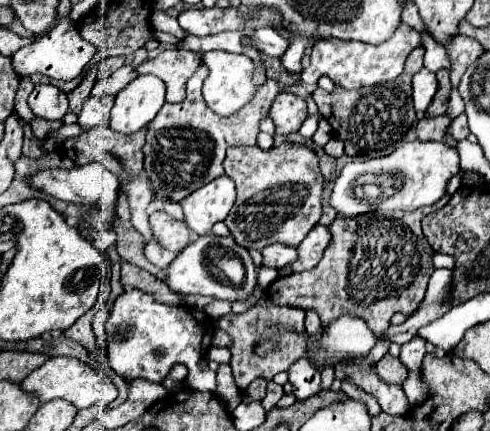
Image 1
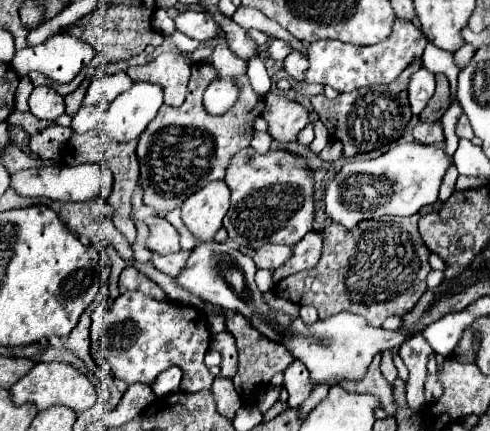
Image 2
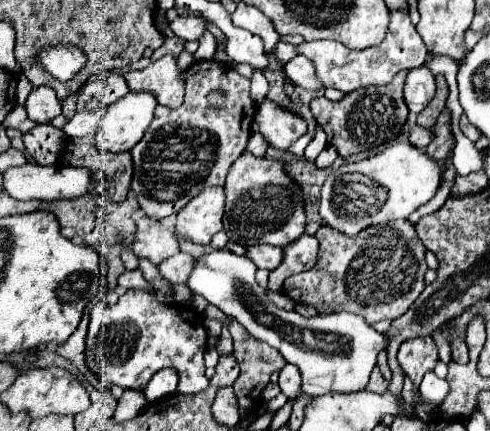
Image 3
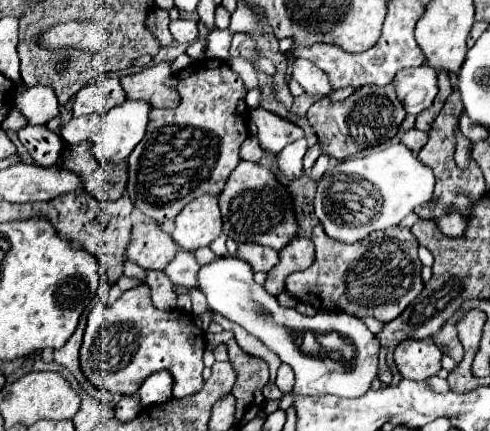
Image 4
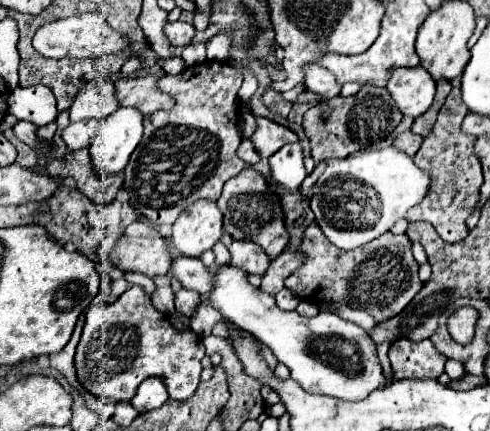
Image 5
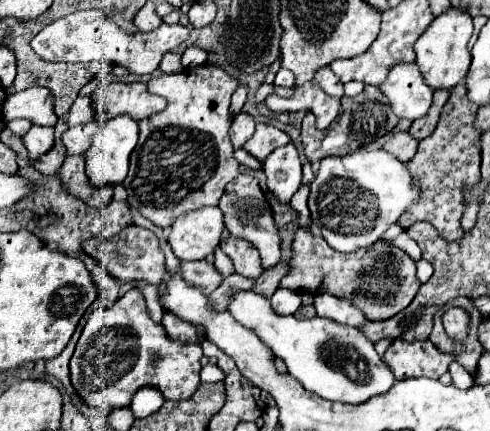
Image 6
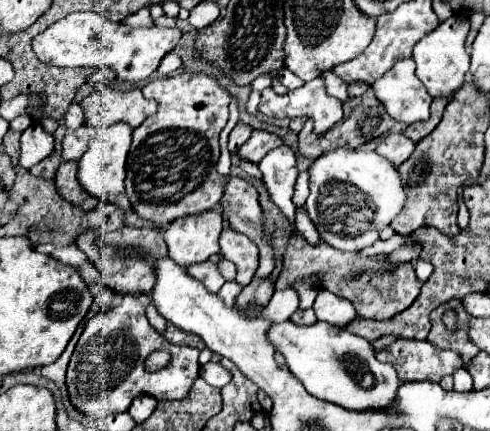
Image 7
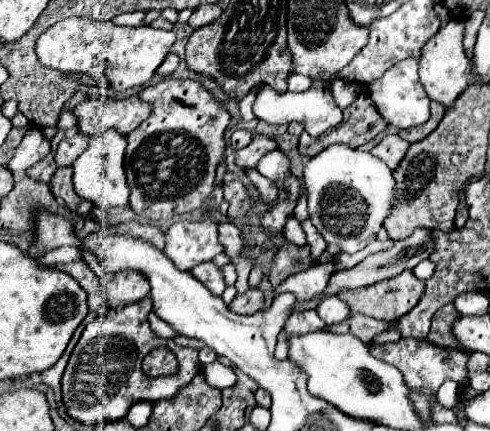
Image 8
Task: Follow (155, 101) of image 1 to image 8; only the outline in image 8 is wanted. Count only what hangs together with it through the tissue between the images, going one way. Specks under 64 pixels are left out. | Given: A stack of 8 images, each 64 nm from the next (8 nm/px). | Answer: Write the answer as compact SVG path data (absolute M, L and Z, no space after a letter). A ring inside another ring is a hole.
M112 130L88 142L88 148L72 164L74 192L82 200L90 200L94 202L94 206L100 206L100 208L128 206L130 188L126 184L126 172L124 172L124 144L126 144L126 138Z

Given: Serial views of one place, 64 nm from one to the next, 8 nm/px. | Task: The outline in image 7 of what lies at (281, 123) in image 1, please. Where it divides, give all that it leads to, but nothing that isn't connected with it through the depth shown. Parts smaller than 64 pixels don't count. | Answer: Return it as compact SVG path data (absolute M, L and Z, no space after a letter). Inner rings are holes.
M254 130L250 140L238 150L238 156L240 156L240 160L248 160L248 162L258 164L270 150L278 148L280 144L282 144L282 140L276 138L274 134L264 132L264 130Z

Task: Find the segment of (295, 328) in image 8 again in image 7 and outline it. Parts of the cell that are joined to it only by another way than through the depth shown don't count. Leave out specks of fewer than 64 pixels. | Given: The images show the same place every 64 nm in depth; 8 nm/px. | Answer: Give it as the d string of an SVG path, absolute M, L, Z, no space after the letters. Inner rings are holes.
M310 308L310 310L298 310L292 318L290 318L292 322L296 322L296 324L314 324L316 322L316 314L314 314L314 310Z

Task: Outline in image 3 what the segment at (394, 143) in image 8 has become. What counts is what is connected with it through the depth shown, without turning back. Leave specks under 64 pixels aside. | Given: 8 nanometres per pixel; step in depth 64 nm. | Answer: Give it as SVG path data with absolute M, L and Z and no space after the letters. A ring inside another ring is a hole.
M412 126L408 140L416 148L426 148L430 144L430 140L432 140L432 132L426 130L426 128L420 128L420 126Z

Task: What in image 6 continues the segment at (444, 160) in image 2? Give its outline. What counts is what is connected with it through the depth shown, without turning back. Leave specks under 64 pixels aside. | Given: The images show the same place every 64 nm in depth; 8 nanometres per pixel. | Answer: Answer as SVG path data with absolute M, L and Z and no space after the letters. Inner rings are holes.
M401 119L386 136L362 146L356 152L328 156L320 162L318 176L310 184L308 208L312 224L318 226L322 238L334 250L354 252L372 246L418 196L418 188L412 184L412 176L408 176L406 164L400 164L400 160L382 150L390 136L399 131L408 131L411 124L412 121Z

